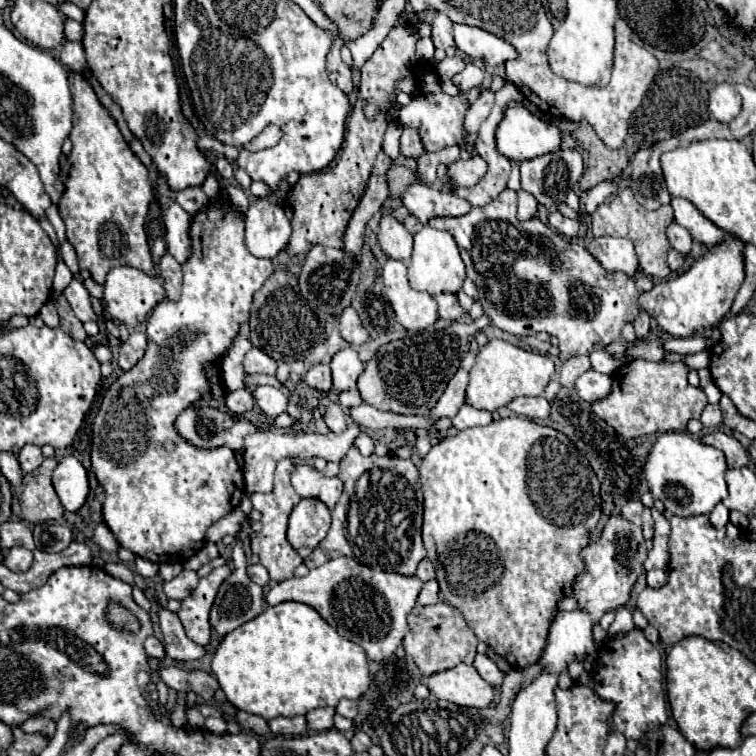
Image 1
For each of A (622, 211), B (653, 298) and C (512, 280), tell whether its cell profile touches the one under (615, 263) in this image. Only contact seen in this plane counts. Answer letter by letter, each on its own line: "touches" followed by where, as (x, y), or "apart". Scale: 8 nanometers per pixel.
A: touches (623, 238)
B: apart
C: touches (603, 266)

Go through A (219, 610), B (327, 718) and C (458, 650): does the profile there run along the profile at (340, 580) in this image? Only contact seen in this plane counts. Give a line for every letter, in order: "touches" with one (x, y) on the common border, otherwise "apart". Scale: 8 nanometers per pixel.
A: touches (264, 598)
B: apart
C: touches (407, 623)

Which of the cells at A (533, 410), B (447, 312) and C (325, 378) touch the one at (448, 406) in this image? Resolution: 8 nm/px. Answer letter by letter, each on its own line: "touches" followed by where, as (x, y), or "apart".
A: apart
B: apart
C: apart

